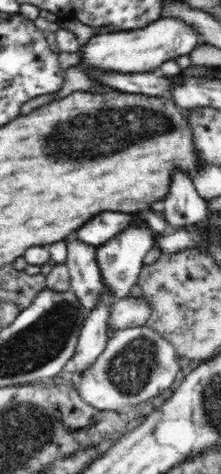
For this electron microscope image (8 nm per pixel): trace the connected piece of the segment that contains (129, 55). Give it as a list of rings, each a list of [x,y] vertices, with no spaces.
[[[176,17],[159,18],[136,30],[117,30],[95,34],[86,45],[79,47],[80,63],[88,69],[102,69],[111,73],[151,72],[164,61],[175,60],[180,55],[189,55],[204,43],[200,33]]]

